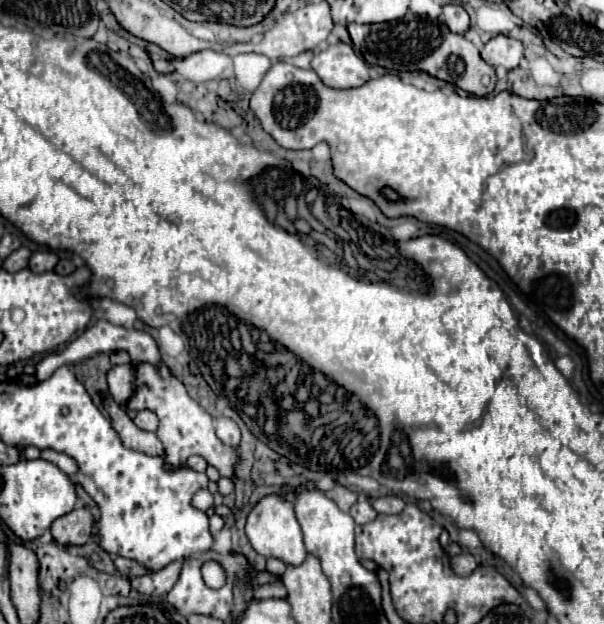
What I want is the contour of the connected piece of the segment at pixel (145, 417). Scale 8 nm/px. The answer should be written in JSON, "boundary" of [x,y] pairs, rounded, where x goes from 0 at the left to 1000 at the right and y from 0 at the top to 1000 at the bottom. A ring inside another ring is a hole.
{"boundary":[[[232,657],[222,670],[222,679],[232,686],[232,689],[245,689],[245,692],[258,692],[262,686],[262,667],[252,660],[252,657]]]}

